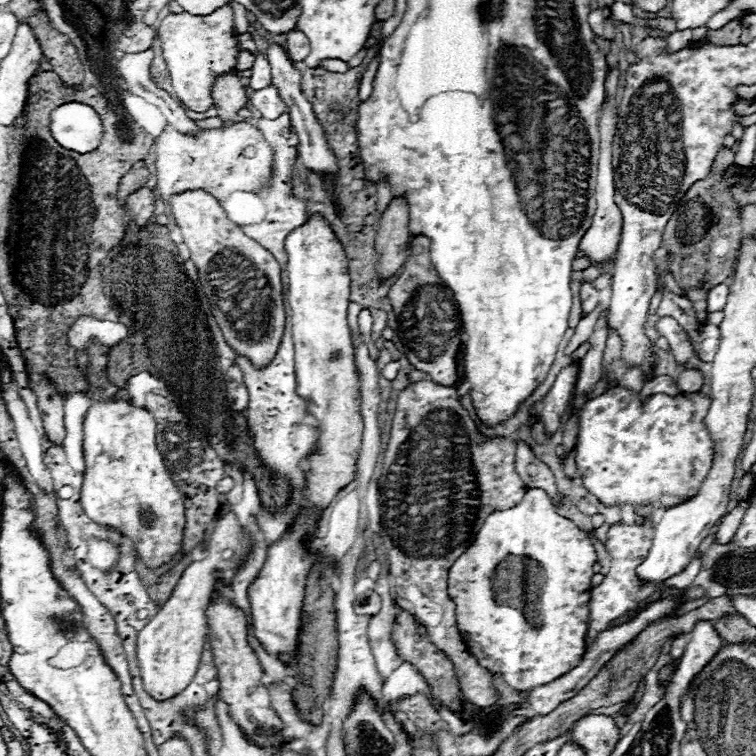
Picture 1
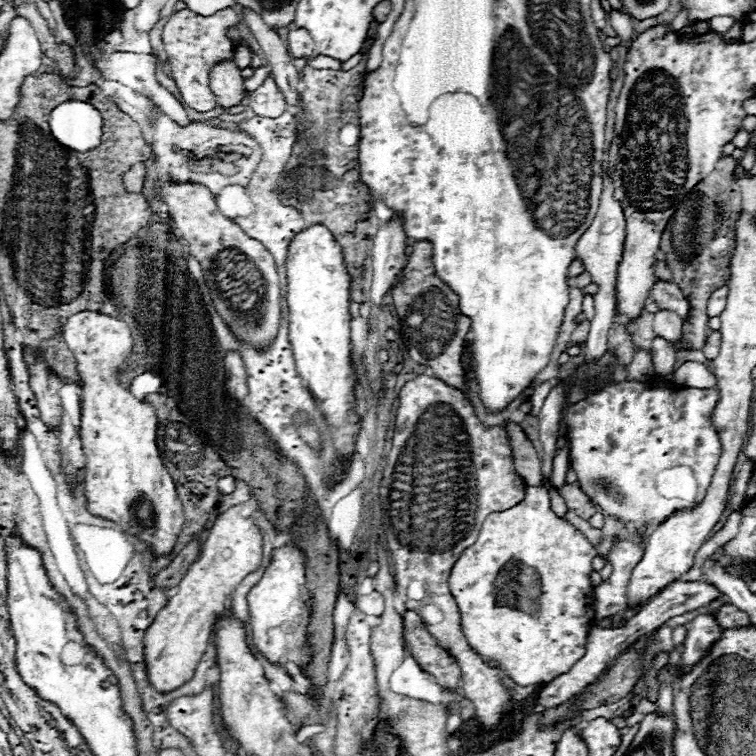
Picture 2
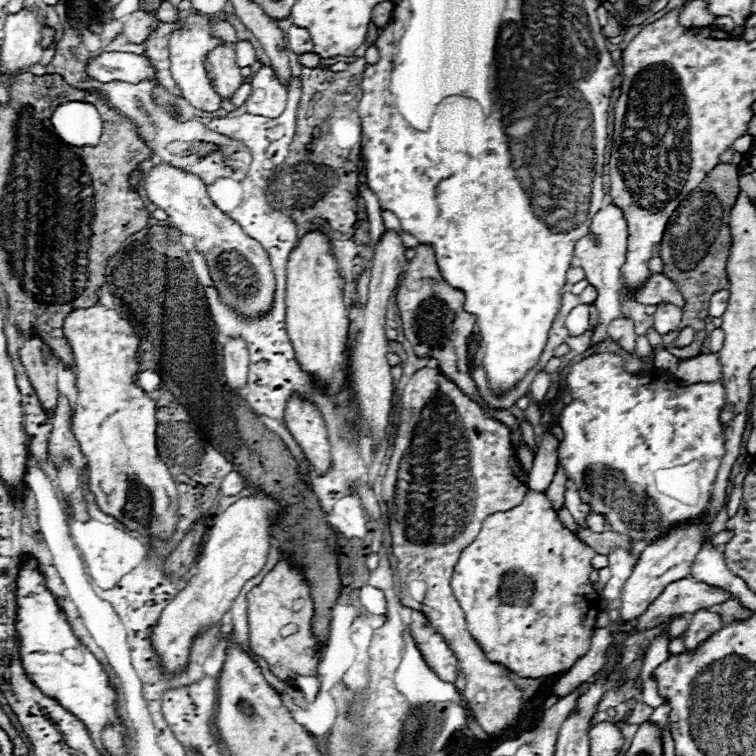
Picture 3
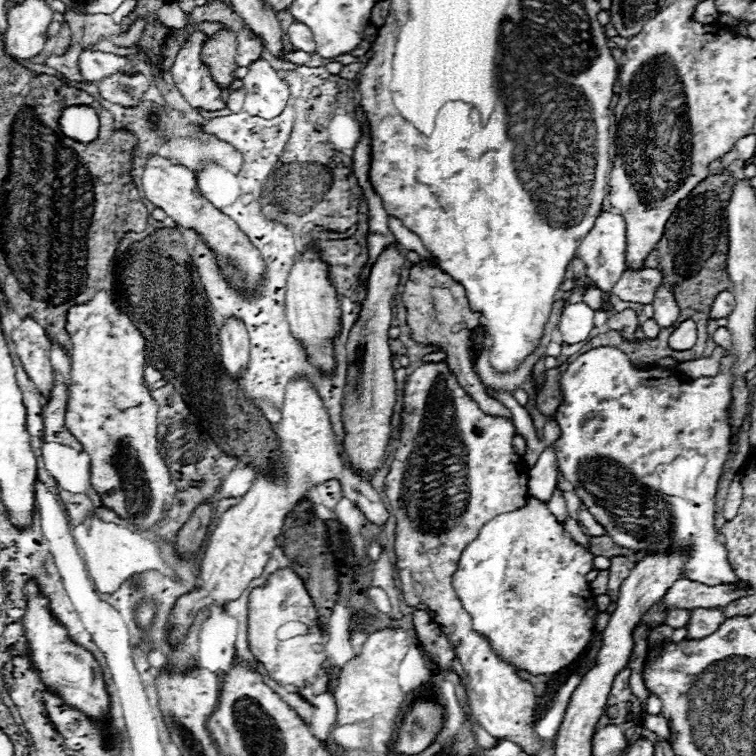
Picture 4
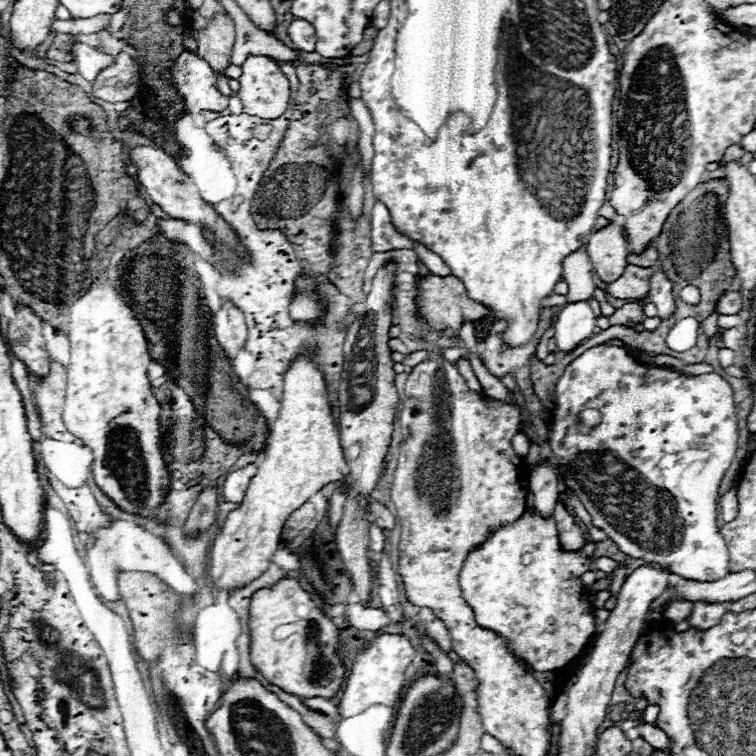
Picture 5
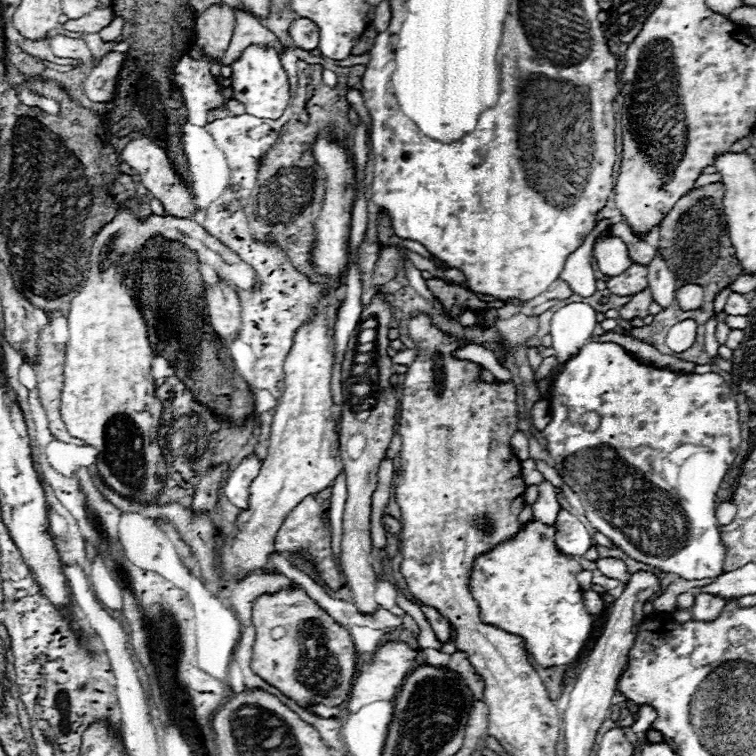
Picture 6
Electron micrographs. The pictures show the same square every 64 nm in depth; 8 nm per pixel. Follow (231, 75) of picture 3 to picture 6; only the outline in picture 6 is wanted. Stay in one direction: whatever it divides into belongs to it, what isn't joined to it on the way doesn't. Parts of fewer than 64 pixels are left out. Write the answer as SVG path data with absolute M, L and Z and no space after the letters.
M212 4L210 8L206 8L206 12L198 14L196 44L202 46L204 54L212 56L214 60L220 60L230 44L234 22L234 10L228 4Z

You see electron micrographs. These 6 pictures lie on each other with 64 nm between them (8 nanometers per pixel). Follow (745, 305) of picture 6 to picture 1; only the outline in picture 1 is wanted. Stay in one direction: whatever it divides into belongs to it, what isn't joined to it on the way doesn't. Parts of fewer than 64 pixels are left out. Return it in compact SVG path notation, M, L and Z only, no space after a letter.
M724 284L714 286L714 288L708 292L708 310L710 310L710 312L722 310L724 304L726 304L726 298L728 298L728 286L724 286Z

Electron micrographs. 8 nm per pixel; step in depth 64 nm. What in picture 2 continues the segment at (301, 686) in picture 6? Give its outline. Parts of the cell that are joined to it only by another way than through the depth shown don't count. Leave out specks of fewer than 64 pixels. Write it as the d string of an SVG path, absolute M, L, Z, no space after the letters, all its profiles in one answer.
M294 546L276 548L262 580L248 592L248 608L254 648L280 668L294 662L302 670L312 662L312 650L306 638L306 626L310 620L308 600L310 592L306 586L304 556Z

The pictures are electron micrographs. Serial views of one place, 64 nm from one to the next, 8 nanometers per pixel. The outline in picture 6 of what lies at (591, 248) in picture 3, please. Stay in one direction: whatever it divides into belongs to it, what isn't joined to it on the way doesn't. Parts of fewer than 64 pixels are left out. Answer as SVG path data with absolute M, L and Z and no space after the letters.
M602 236L594 248L596 260L600 270L606 276L618 276L622 274L626 268L632 266L632 260L628 256L628 248L620 238L614 236Z

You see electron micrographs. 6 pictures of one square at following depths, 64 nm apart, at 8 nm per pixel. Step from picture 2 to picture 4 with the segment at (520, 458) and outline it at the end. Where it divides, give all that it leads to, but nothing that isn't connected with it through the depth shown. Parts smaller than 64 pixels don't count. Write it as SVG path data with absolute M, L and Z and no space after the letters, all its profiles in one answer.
M424 262L414 264L410 270L410 282L406 282L404 290L404 306L408 308L408 328L412 330L412 336L422 344L434 344L438 346L438 350L446 350L448 368L454 372L462 388L478 402L478 406L492 416L510 416L510 410L506 406L486 394L480 378L472 368L468 356L468 336L478 326L482 314L470 308L464 288L436 266L428 266Z

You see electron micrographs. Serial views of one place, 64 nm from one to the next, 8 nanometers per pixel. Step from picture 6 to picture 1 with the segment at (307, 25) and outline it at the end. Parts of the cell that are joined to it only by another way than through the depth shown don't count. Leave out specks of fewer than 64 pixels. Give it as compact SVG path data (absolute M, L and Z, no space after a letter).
M290 30L288 40L286 40L288 58L294 62L300 62L308 56L308 52L310 52L310 40L300 30Z

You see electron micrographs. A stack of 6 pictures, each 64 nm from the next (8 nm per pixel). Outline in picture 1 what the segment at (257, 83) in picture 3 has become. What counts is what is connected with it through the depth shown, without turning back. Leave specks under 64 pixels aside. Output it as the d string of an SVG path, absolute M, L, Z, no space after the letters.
M272 84L262 88L262 90L252 92L250 106L254 110L258 110L262 114L262 118L268 118L268 120L274 120L274 118L278 118L280 114L286 112L286 104L282 102L278 90Z

